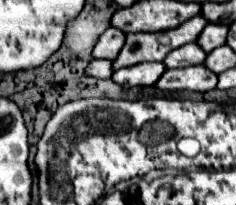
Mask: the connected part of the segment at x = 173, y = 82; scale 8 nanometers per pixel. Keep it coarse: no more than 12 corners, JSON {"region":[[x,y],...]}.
{"region":[[204,64],[170,68],[156,82],[160,90],[208,92],[218,76]]}

